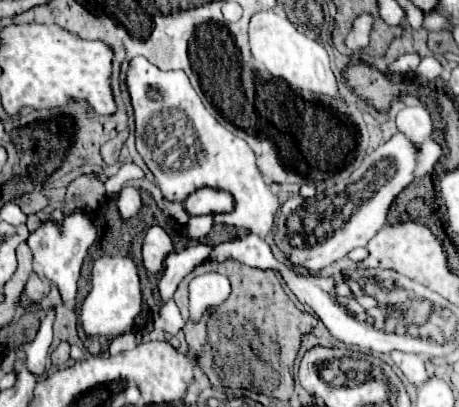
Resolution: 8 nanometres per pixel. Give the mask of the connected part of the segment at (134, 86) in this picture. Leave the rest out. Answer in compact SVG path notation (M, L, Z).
M136 56L128 64L126 86L134 108L134 120L136 120L136 148L144 158L146 166L156 176L164 198L186 200L188 194L192 194L202 186L226 190L234 198L234 210L228 214L216 214L216 222L236 226L236 228L246 228L256 236L264 238L274 224L278 198L270 190L270 186L260 178L254 152L250 150L250 146L242 138L226 130L222 124L218 124L218 120L204 108L200 96L196 96L196 90L192 88L188 76L184 76L184 72L164 72L156 68L152 62L148 62L144 56Z

